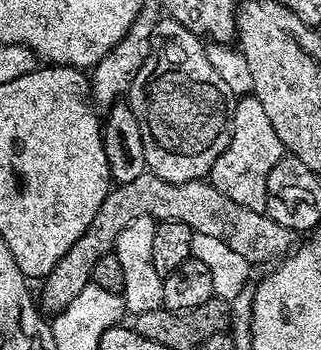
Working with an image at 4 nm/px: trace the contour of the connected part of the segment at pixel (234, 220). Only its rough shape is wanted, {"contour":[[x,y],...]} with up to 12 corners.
{"contour":[[209,180],[119,182],[41,279],[57,312],[91,285],[136,216],[188,224],[249,264],[281,260],[295,231]]}

